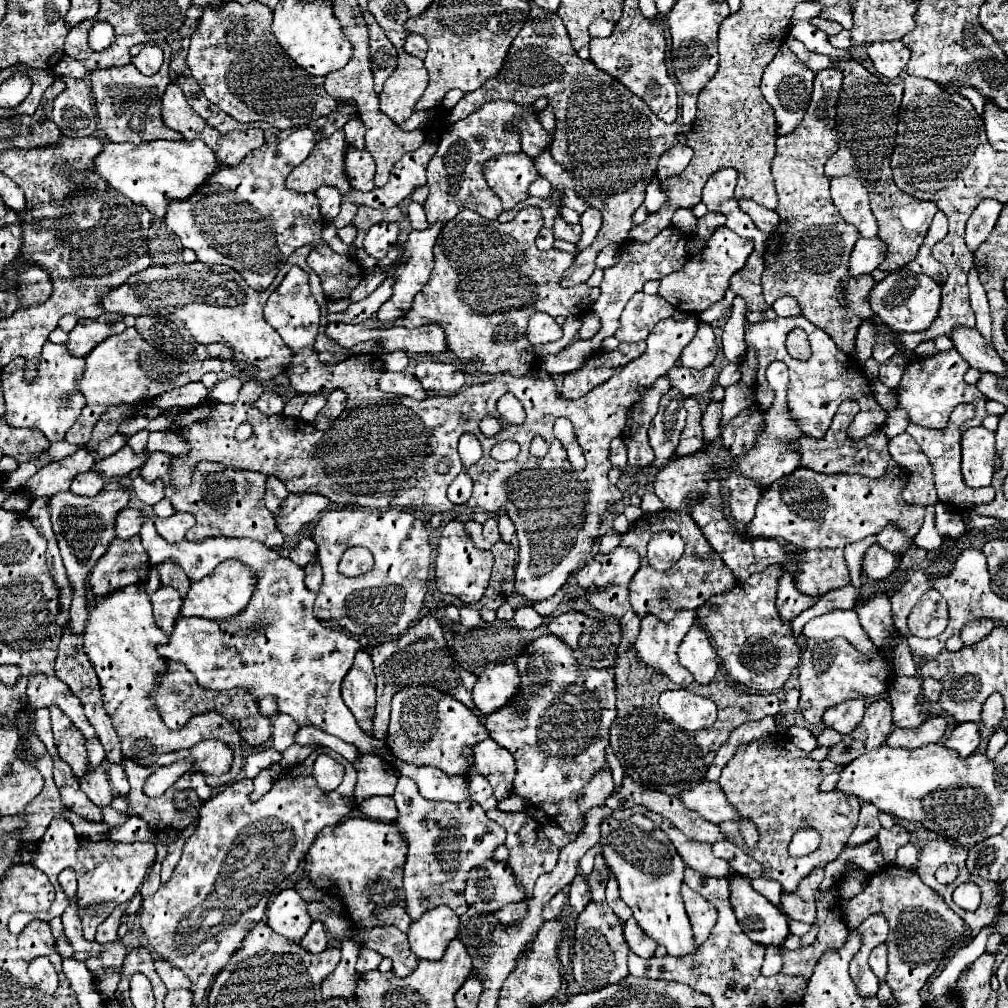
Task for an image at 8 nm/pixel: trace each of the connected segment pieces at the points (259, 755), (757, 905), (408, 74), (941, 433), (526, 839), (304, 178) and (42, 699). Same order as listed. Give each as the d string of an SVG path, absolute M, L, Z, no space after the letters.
M261 748L259 752L253 752L245 758L243 772L247 778L255 778L259 774L259 770L263 770L263 768L267 768L279 760L281 760L281 754L277 754L273 748Z
M731 876L731 906L737 914L737 920L743 932L759 944L765 946L783 946L789 924L787 916L759 892L755 892L745 876Z
M401 50L399 64L379 94L381 112L401 126L415 112L415 104L423 96L427 84L429 76L423 60Z
M962 403L952 412L949 426L945 430L929 430L917 424L909 424L907 434L911 434L915 438L915 442L923 448L925 456L929 458L931 466L933 466L933 476L935 476L935 488L939 494L939 500L943 504L949 504L951 508L957 508L959 512L967 510L973 504L987 504L995 498L995 488L987 486L987 488L967 488L967 484L963 484L963 472L961 472L961 430L959 426L967 420L971 420L975 416L975 408L971 404Z
M493 808L493 810L487 812L487 816L507 830L507 840L505 840L505 846L509 850L507 866L513 870L513 876L515 876L517 884L523 888L525 902L529 902L535 880L541 874L551 872L555 868L557 858L559 858L559 848L545 836L543 826L535 818L531 818L529 814L523 814L523 812L499 812L497 808Z
M337 130L333 136L319 140L311 154L287 176L287 188L293 192L315 192L319 186L335 186L343 194L351 192L345 174L345 132Z
M31 672L28 676L26 692L29 700L28 704L31 704L31 708L59 706L71 718L71 722L83 732L83 736L87 740L97 738L95 730L91 728L89 720L83 714L83 706L81 706L79 698L59 678L55 678L55 676L45 678L39 672Z

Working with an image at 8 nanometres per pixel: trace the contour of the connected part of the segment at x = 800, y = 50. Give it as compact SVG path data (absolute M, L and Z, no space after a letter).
M793 38L787 40L787 46L813 72L831 66L843 70L845 78L837 102L839 150L827 160L825 174L829 178L839 178L839 176L859 178L861 184L869 190L871 210L879 224L879 238L887 244L887 256L879 268L889 272L899 270L903 264L915 260L923 244L923 238L927 234L927 228L931 224L931 218L937 212L935 202L923 202L905 194L895 186L895 180L891 176L891 152L895 152L895 122L899 114L903 86L895 86L893 82L881 82L877 76L867 72L857 60L831 60L829 56L809 52L803 46L803 42Z

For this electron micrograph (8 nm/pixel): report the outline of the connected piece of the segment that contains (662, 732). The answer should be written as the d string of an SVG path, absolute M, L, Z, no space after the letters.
M605 588L605 590L593 590L587 592L587 600L593 604L593 608L601 610L607 618L619 618L621 624L621 648L617 650L617 664L615 666L615 682L617 682L617 718L611 726L611 746L625 768L625 774L631 776L635 782L643 784L645 788L659 790L665 794L679 796L679 792L693 788L705 780L705 772L709 764L715 758L715 752L719 746L727 740L727 736L749 720L761 720L765 716L775 716L781 710L779 698L775 694L737 694L727 684L697 684L693 682L689 688L695 690L699 696L711 698L711 700L723 700L723 712L721 712L721 726L711 726L707 730L699 732L687 732L679 726L673 726L665 720L657 700L663 690L675 688L667 676L655 672L651 666L645 666L635 660L635 652L631 652L631 644L635 636L639 634L639 616L629 606L629 590L627 588Z

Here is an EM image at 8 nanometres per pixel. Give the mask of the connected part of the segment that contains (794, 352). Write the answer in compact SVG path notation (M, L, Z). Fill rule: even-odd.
M795 328L787 336L787 352L797 360L807 360L809 356L809 340L801 328Z

